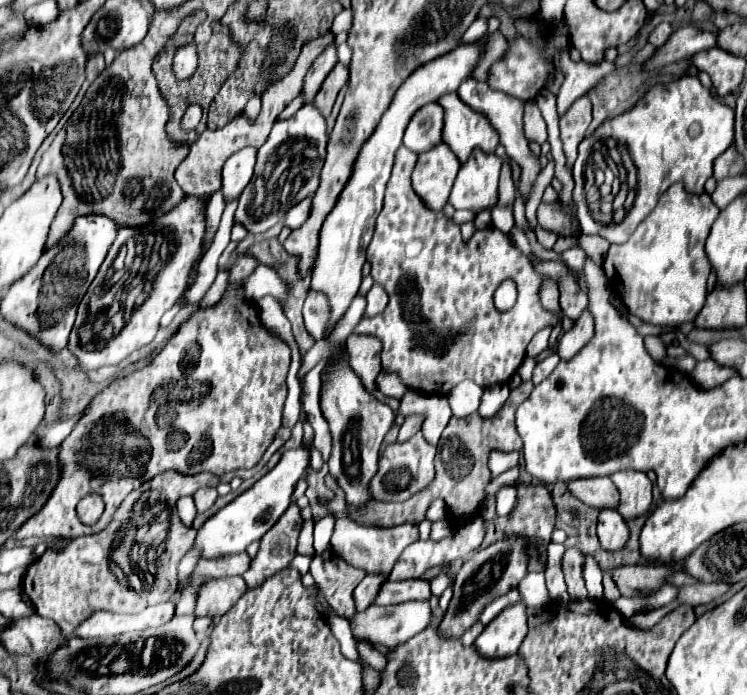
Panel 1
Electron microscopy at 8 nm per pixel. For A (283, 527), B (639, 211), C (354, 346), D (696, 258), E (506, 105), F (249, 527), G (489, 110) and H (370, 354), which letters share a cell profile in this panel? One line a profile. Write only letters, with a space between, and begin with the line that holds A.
A
B
C H
D
E G
F

